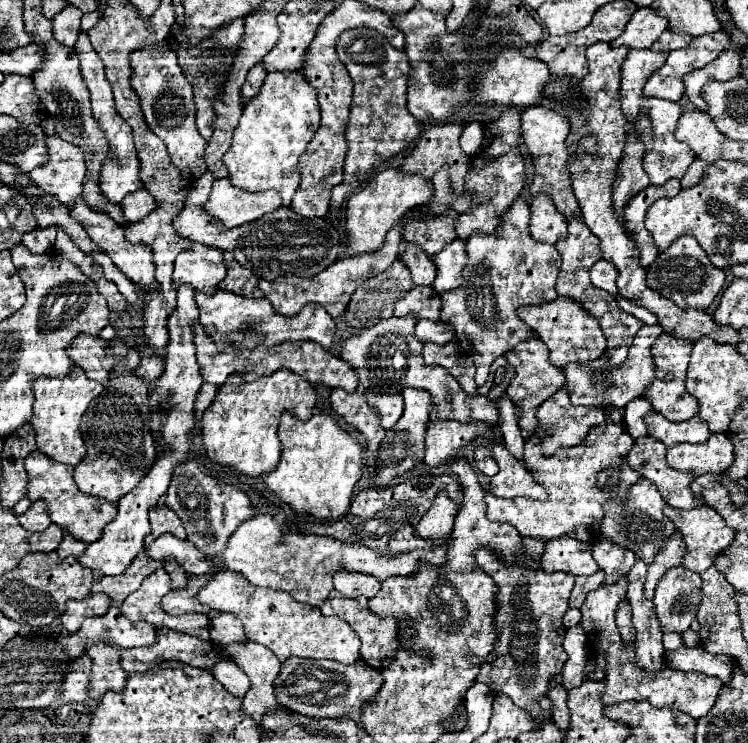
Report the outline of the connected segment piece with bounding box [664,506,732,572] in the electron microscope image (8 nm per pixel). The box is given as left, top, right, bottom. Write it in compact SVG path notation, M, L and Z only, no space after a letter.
M666 506L664 514L674 522L674 526L684 536L684 542L688 548L684 566L694 572L702 572L702 570L710 568L714 562L714 556L718 552L722 552L724 548L728 548L728 544L732 544L732 528L728 524L724 524L724 520L720 520L720 514L714 508L702 506L702 508L692 508L692 510L678 510L678 508Z

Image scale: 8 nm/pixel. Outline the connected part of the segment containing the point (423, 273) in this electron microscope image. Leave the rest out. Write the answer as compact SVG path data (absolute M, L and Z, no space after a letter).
M412 244L402 252L400 258L410 268L414 284L424 284L424 286L432 284L432 280L436 278L436 264L432 264L432 258L422 248L416 248Z

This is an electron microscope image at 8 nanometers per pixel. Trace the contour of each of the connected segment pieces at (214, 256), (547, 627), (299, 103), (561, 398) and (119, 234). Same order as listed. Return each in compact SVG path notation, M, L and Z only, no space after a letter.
M192 244L190 250L176 258L174 266L174 286L182 282L190 284L194 290L212 294L218 290L218 282L226 276L224 250L208 248L206 244Z
M488 548L476 552L476 564L488 572L498 586L496 592L496 660L488 660L478 670L476 680L516 700L516 706L526 708L532 716L540 718L540 696L546 694L548 682L558 674L566 662L562 648L564 632L562 616L568 610L568 596L574 586L574 576L568 572L546 574L544 568L524 568L522 564L508 564L498 560Z
M268 72L260 96L244 106L238 128L234 130L232 148L224 154L224 164L230 170L230 180L246 192L276 190L286 206L298 188L300 170L298 158L312 140L320 122L320 106L316 90L300 72Z
M560 388L556 394L552 394L536 412L538 416L538 436L544 442L544 456L552 456L552 452L556 452L556 448L562 446L578 446L584 438L586 432L592 430L594 426L604 426L606 416L602 408L596 406L574 406L570 402L570 396L566 392L566 388Z
M78 198L76 204L72 206L72 216L88 230L90 238L112 258L112 262L114 262L138 288L142 288L142 290L160 290L160 282L154 280L152 250L146 248L146 244L132 244L132 242L124 240L124 228L122 228L120 224L116 224L106 212L88 208L88 204L82 202L82 198Z

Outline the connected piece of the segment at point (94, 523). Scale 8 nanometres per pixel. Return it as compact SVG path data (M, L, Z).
M38 450L28 454L24 466L26 466L28 478L30 478L28 498L32 502L38 498L44 498L48 502L52 522L66 528L76 540L80 540L84 544L96 542L100 538L100 532L104 532L104 526L110 524L112 518L116 518L116 504L112 504L108 500L98 500L96 496L88 496L76 488L74 478L72 478L74 466L58 464L56 460L52 460L50 456L44 456Z

